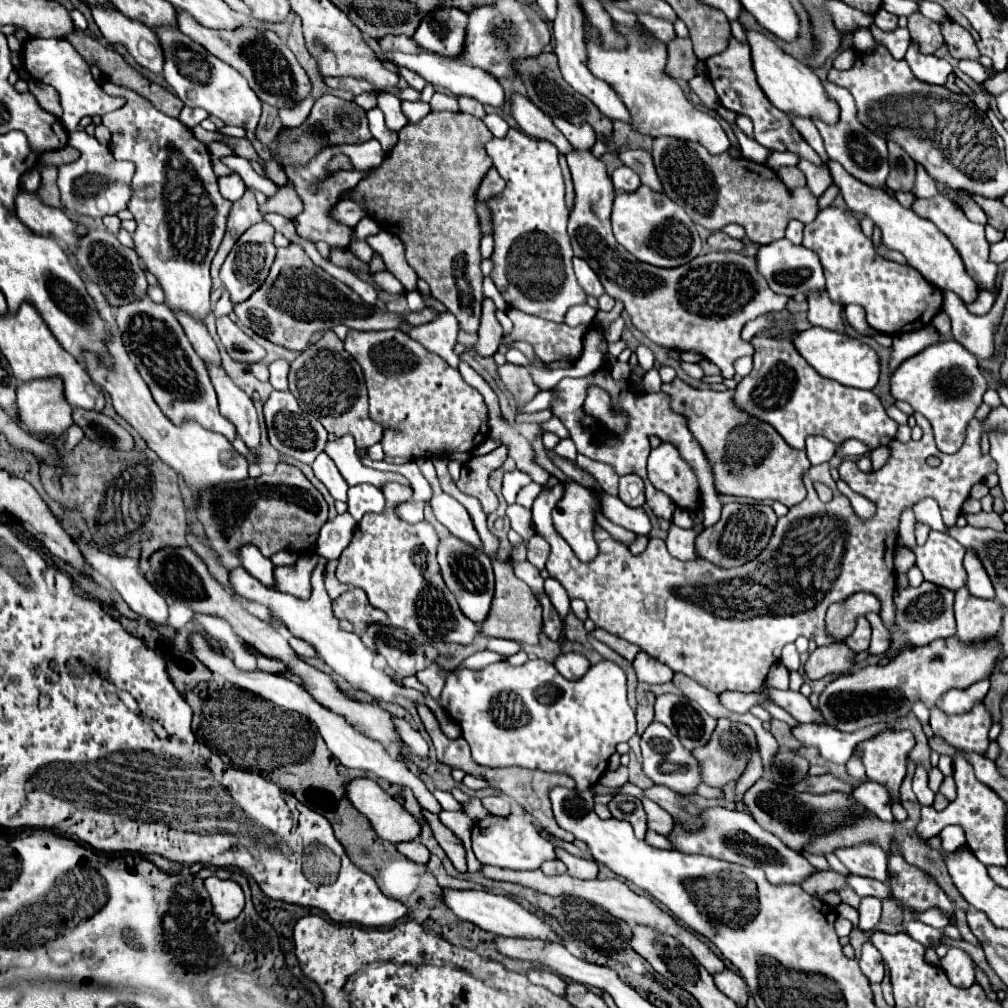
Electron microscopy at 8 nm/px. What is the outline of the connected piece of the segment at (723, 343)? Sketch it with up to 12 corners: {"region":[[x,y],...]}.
{"region":[[573,151],[573,253],[645,337],[723,377],[743,325],[783,311],[753,257],[675,269],[617,243],[605,163]]}

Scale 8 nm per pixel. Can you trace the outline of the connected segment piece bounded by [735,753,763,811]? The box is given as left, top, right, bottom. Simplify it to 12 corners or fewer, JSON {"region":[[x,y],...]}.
{"region":[[755,753],[753,761],[737,781],[735,807],[747,811],[741,803],[743,793],[763,775],[761,757]]}

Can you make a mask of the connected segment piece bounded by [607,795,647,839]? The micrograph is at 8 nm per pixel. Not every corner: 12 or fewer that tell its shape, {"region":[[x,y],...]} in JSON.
{"region":[[615,795],[607,803],[615,819],[633,825],[635,837],[643,839],[647,817],[637,797]]}

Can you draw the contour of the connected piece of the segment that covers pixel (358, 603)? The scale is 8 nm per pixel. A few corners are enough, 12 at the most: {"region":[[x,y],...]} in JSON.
{"region":[[349,589],[333,601],[333,615],[359,629],[385,623],[365,591]]}

